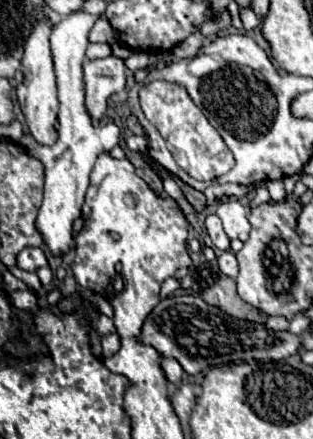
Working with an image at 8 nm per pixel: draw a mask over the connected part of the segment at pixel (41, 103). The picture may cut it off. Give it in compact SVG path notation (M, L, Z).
M37 17L35 29L31 37L25 43L25 53L23 53L23 83L17 85L17 103L25 115L29 133L39 145L55 145L57 141L57 131L55 131L55 121L57 121L57 111L59 111L59 101L57 101L57 83L55 83L55 71L53 71L53 59L49 51L49 33L51 25L43 17Z

